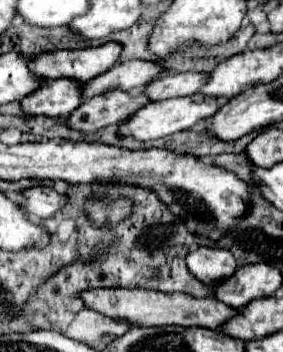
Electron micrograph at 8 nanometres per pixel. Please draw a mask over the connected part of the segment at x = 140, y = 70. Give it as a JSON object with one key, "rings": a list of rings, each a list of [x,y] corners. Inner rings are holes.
{"rings":[[[128,60],[114,64],[108,72],[100,74],[98,78],[92,78],[84,84],[84,98],[92,98],[96,94],[112,92],[112,90],[124,90],[132,92],[134,88],[144,88],[154,78],[164,74],[166,68],[160,64],[150,64],[146,60]]]}

